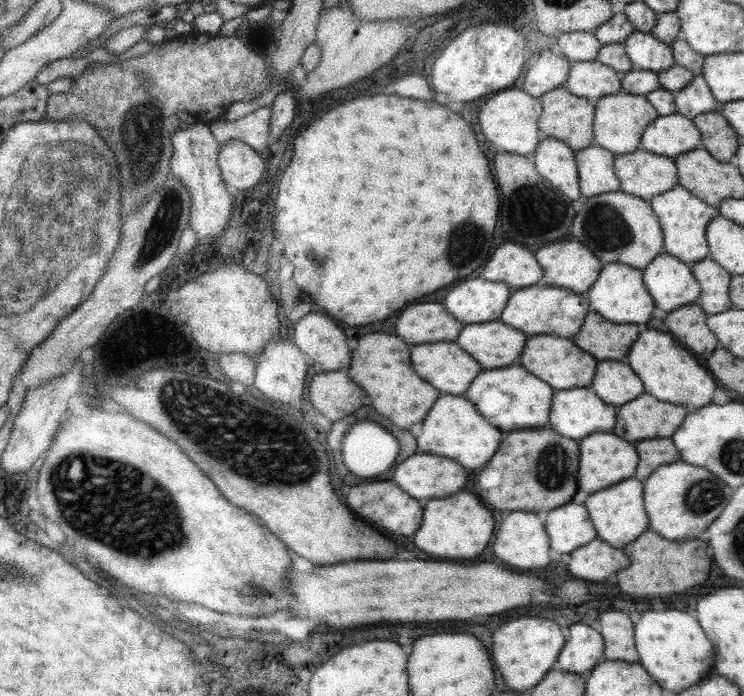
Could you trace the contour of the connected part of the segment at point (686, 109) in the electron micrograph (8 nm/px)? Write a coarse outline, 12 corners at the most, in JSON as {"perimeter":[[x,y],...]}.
{"perimeter":[[702,75],[676,91],[677,114],[692,119],[721,111]]}

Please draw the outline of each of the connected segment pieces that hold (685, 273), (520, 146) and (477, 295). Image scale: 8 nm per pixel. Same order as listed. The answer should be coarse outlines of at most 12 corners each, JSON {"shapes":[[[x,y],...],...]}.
{"shapes":[[[666,252],[641,274],[655,307],[694,303],[690,264]],[[501,90],[477,122],[503,152],[532,155],[544,137],[540,99]],[[473,278],[443,306],[463,324],[499,318],[511,291]]]}

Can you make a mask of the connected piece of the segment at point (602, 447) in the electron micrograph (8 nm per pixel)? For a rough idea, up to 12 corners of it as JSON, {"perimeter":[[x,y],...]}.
{"perimeter":[[609,432],[579,442],[577,486],[591,494],[633,477],[633,444]]}

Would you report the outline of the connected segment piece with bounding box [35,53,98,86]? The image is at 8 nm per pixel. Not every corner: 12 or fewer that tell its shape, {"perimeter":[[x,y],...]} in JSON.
{"perimeter":[[98,54],[61,58],[44,65],[36,82],[48,85],[61,77],[79,77]]}

